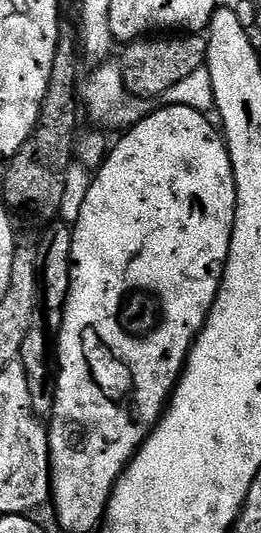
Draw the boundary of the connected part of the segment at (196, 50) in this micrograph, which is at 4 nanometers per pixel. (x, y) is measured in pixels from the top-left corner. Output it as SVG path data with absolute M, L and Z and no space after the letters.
M158 34L153 38L139 38L129 41L123 48L126 49L122 52L120 67L124 78L124 86L130 91L132 96L139 98L165 97L166 92L172 90L172 86L176 86L176 82L181 82L183 78L188 78L188 74L194 73L195 70L200 70L206 62L206 36L202 34Z

